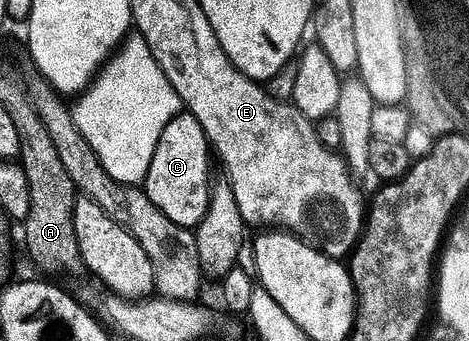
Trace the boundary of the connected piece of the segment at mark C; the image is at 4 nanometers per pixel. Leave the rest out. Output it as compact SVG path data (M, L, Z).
M181 112L171 120L169 127L165 127L165 131L161 131L161 143L157 143L157 151L153 151L153 163L149 163L149 175L145 182L145 190L149 199L160 208L173 221L183 228L195 231L205 219L205 215L209 211L209 203L211 202L211 191L213 188L213 180L211 181L211 157L213 161L213 146L205 135L205 127L201 127L201 123L197 123L197 119L189 112Z

